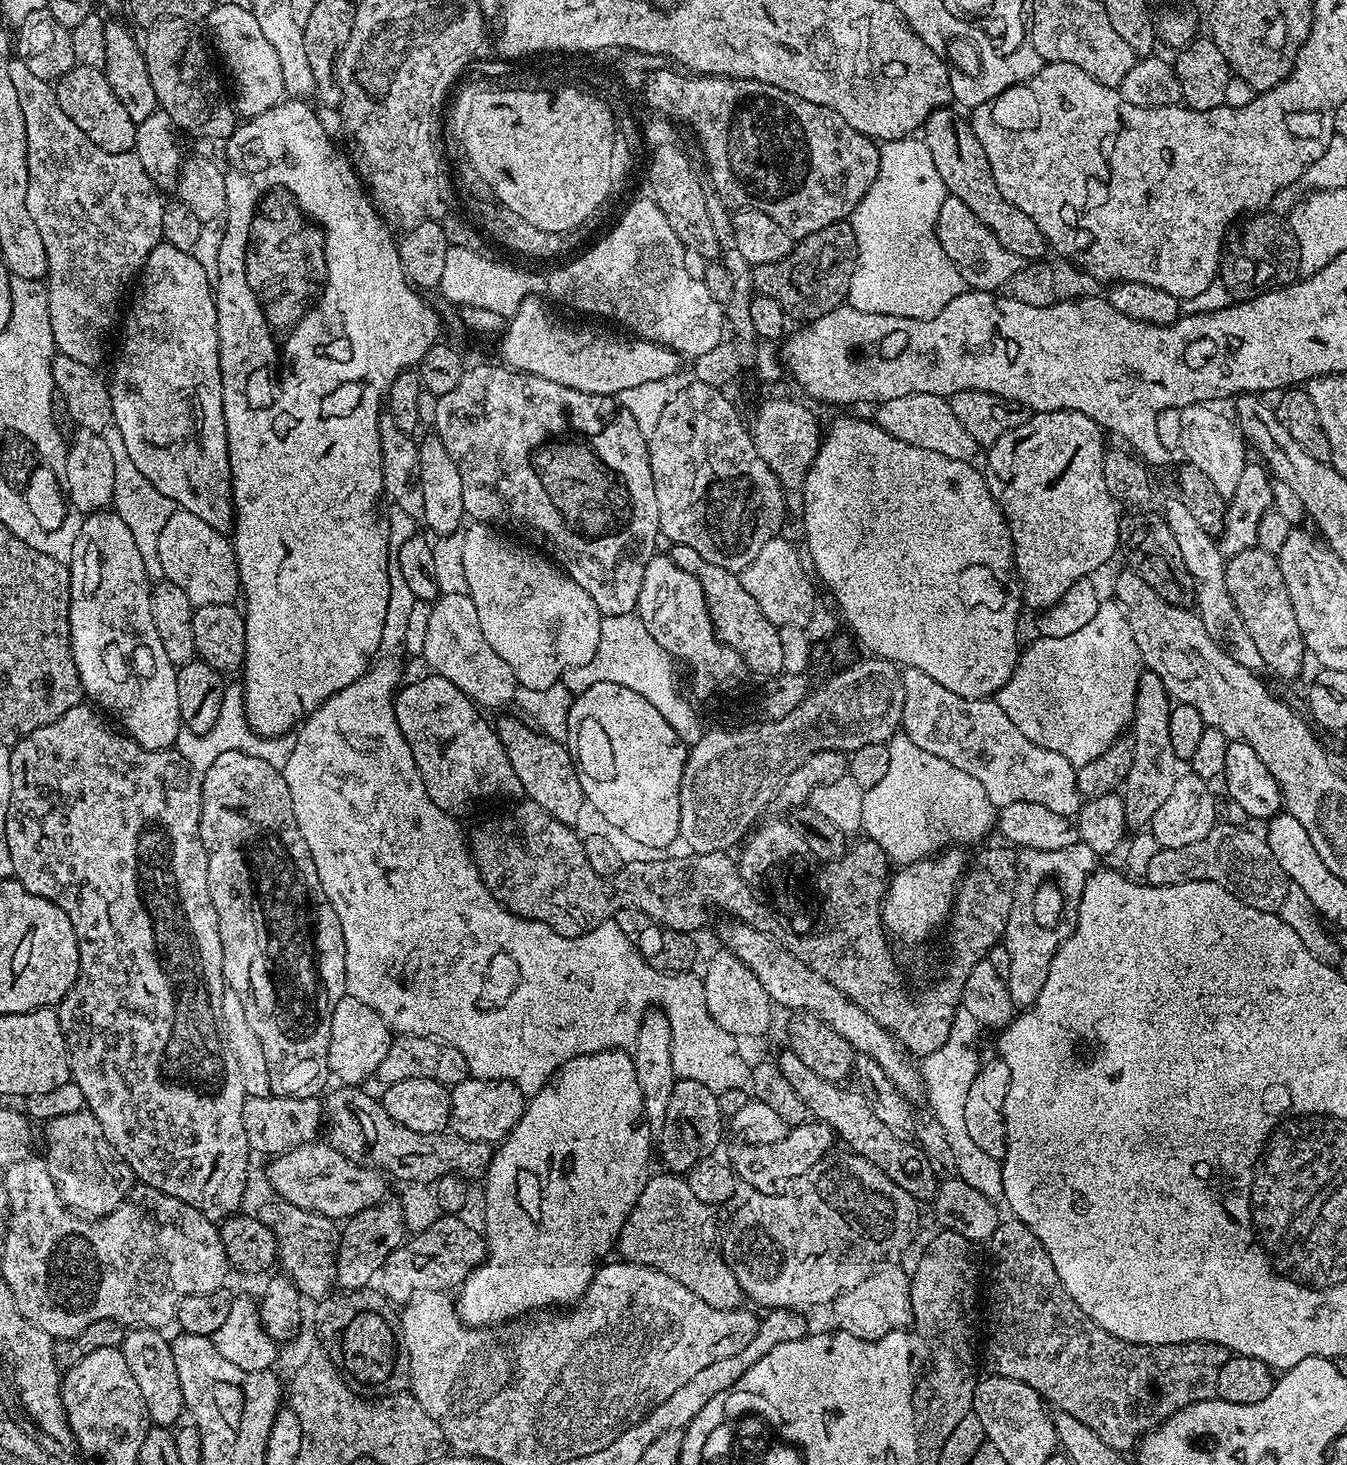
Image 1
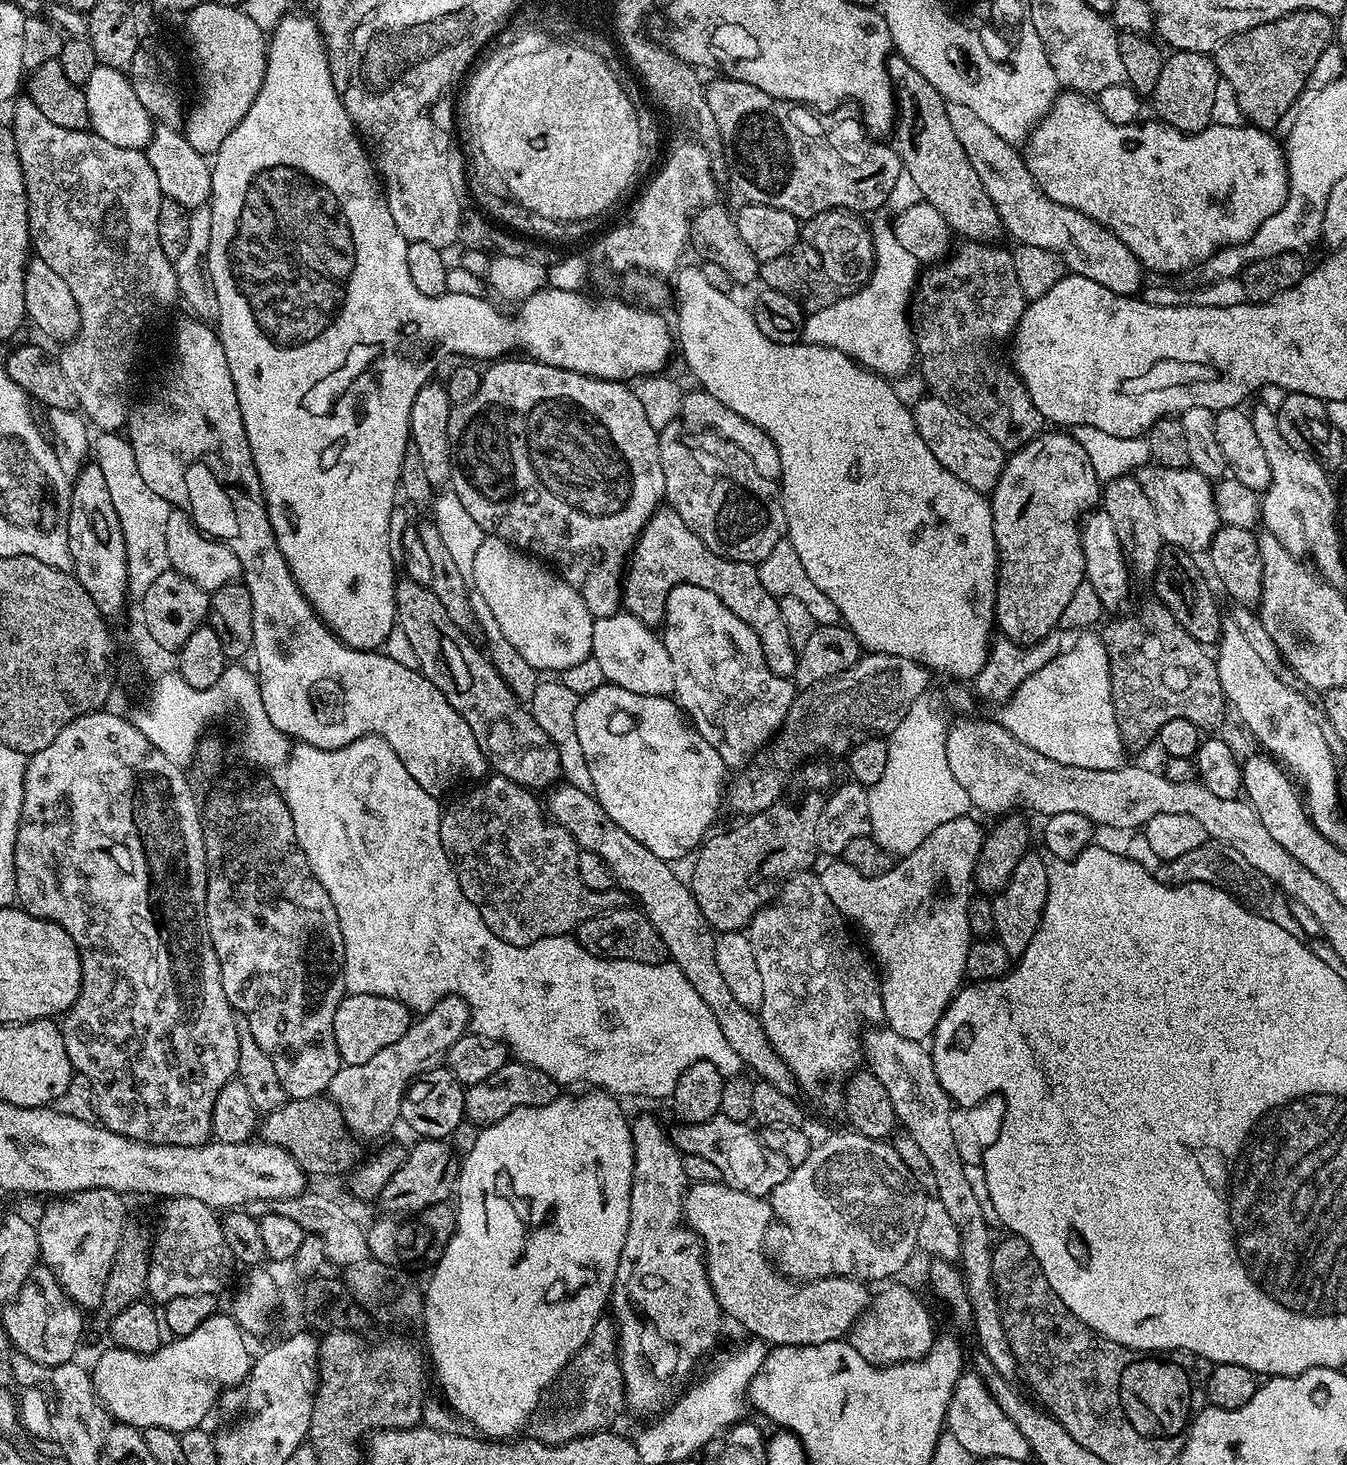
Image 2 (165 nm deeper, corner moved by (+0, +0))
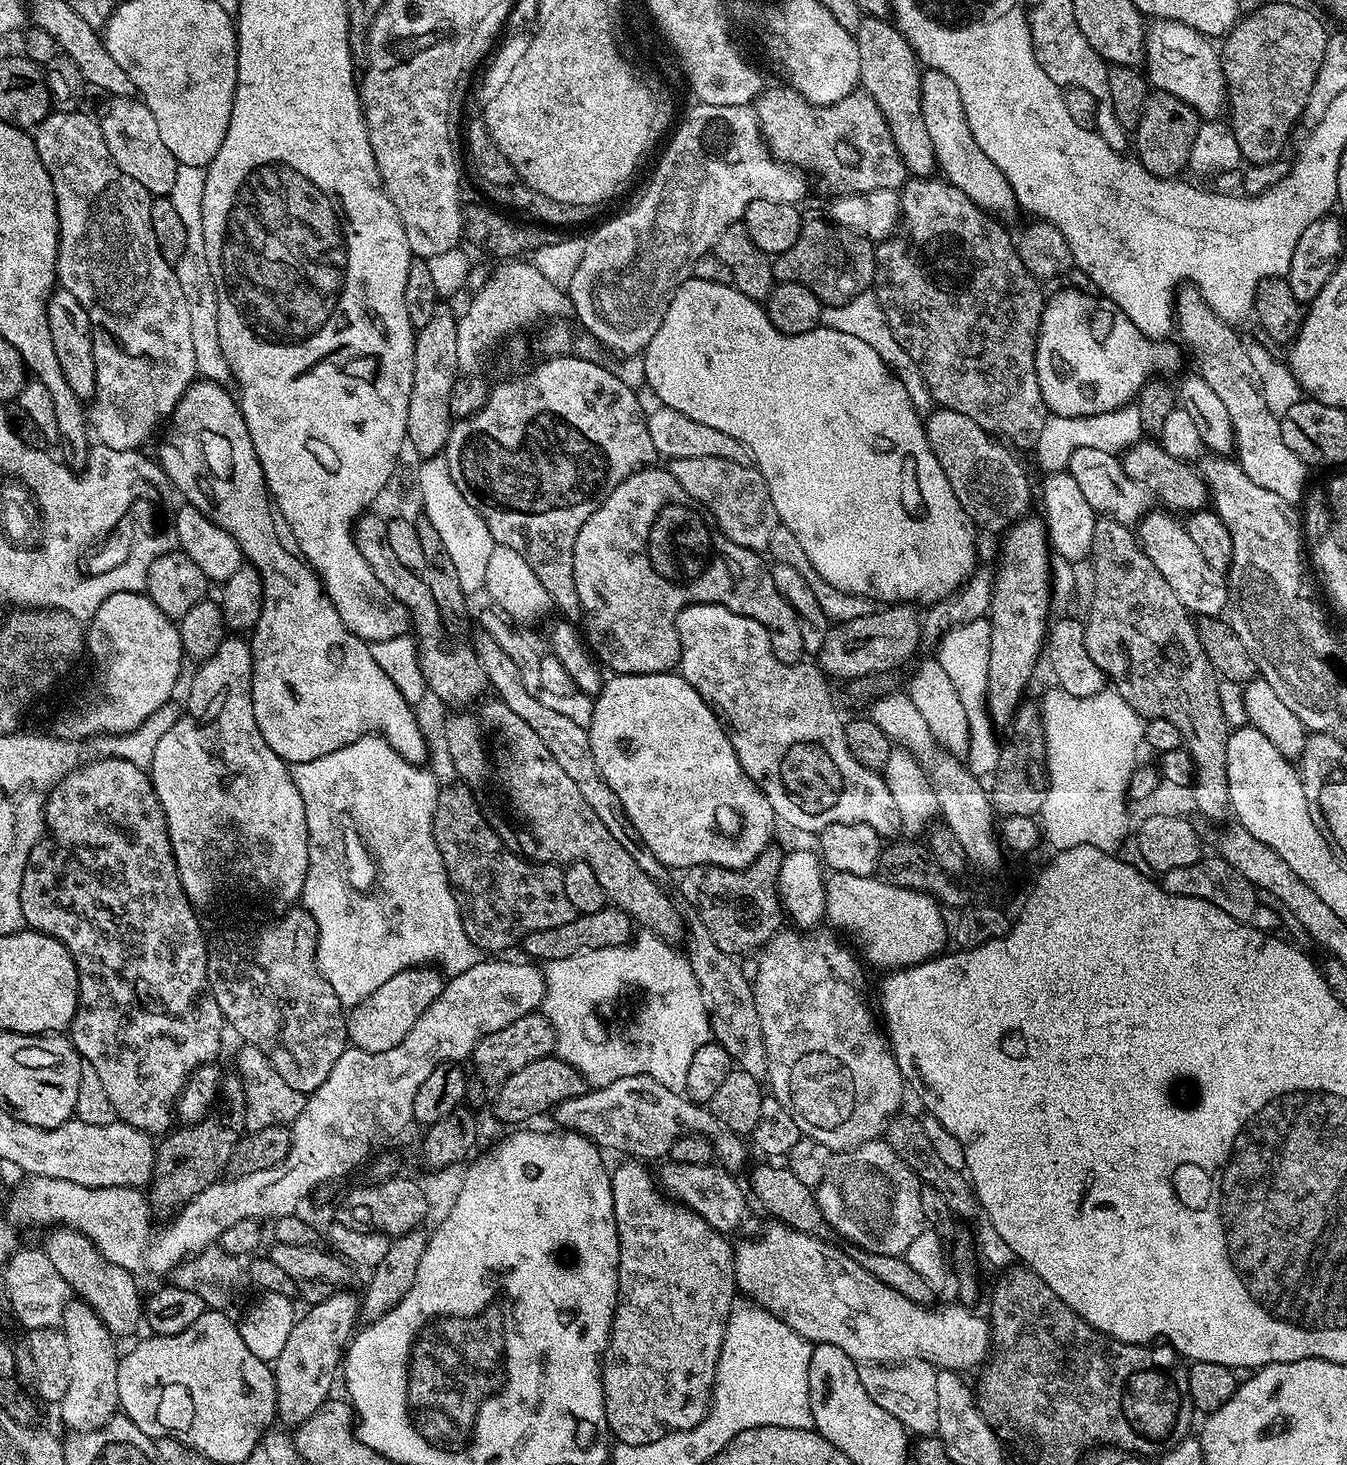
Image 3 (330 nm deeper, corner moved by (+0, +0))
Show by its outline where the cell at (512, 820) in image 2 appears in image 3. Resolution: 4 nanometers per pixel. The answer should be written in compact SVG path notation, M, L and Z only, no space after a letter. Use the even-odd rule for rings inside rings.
M455 783L440 789L432 833L446 866L448 885L462 909L470 942L485 953L500 954L511 944L519 945L534 930L566 926L577 913L566 899L563 871L555 864L538 864L508 851L488 824L468 785Z

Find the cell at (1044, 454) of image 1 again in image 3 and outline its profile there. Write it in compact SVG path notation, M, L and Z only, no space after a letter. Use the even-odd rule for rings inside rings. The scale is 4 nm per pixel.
M1029 514L1007 529L1002 539L1004 549L1000 552L1000 569L995 569L992 586L987 697L989 717L996 726L1010 725L1025 699L1024 691L1032 680L1036 659L1041 659L1045 651L1045 637L1050 625L1048 611L1054 608L1050 543L1043 519Z

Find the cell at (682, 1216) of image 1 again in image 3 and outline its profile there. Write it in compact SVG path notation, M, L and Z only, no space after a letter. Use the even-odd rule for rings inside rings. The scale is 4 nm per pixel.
M779 1222L769 1223L769 1228L757 1240L744 1240L735 1245L734 1274L736 1286L744 1292L749 1301L755 1302L767 1312L773 1312L790 1330L815 1346L829 1344L838 1346L851 1360L869 1364L905 1364L911 1360L921 1360L946 1371L968 1374L984 1359L989 1359L992 1348L992 1329L989 1321L971 1307L959 1302L937 1306L925 1306L910 1302L906 1294L890 1290L883 1282L878 1282L854 1258L840 1248L827 1244L827 1239L799 1232Z

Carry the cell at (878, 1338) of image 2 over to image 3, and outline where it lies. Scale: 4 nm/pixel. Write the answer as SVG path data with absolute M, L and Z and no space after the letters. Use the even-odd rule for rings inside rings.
M911 1360L905 1364L869 1364L861 1363L858 1367L858 1378L862 1378L862 1386L882 1410L893 1414L905 1428L916 1436L931 1436L939 1426L938 1418L938 1395L937 1395L937 1368L933 1364L927 1364L921 1360Z

